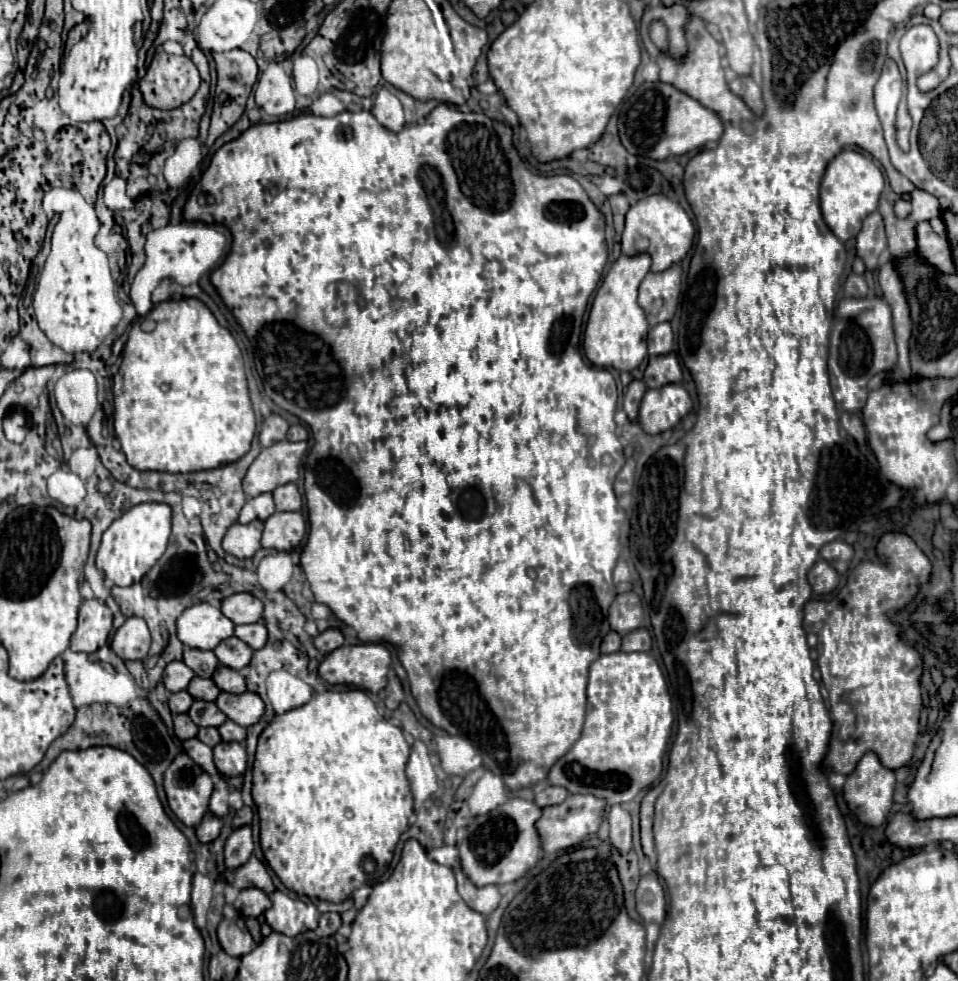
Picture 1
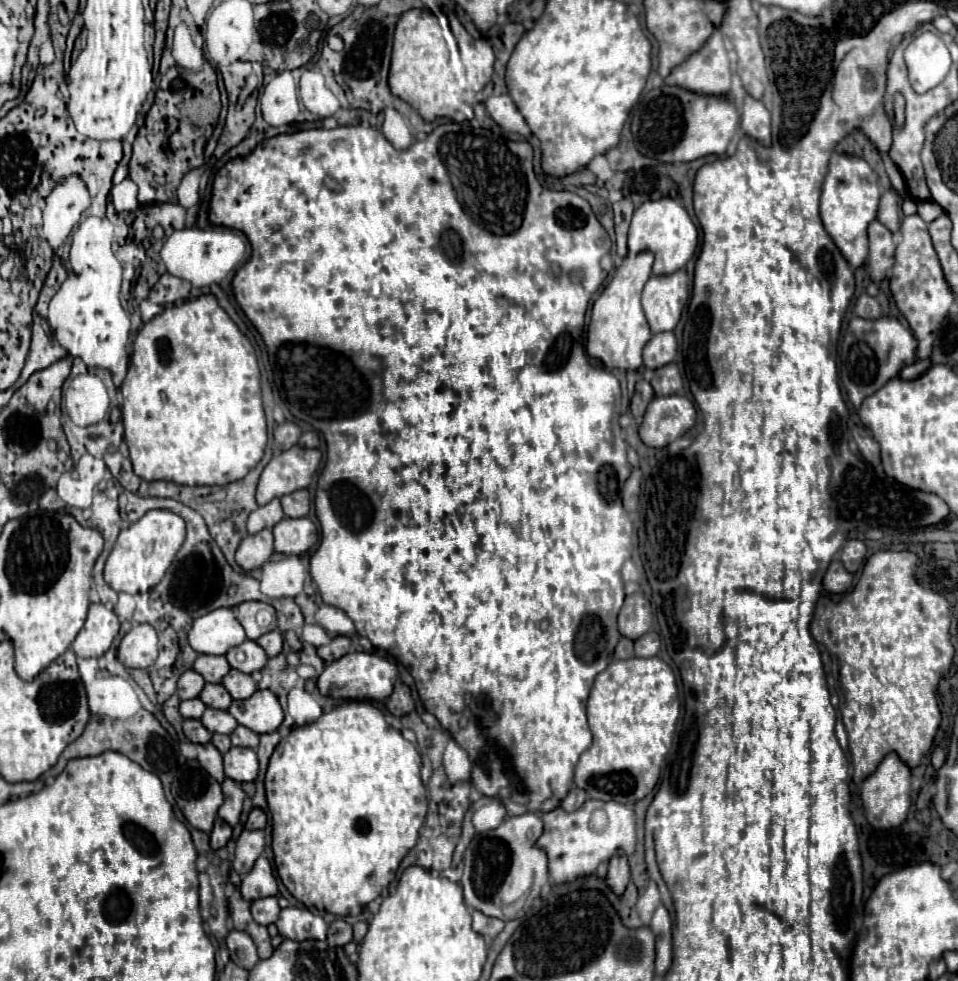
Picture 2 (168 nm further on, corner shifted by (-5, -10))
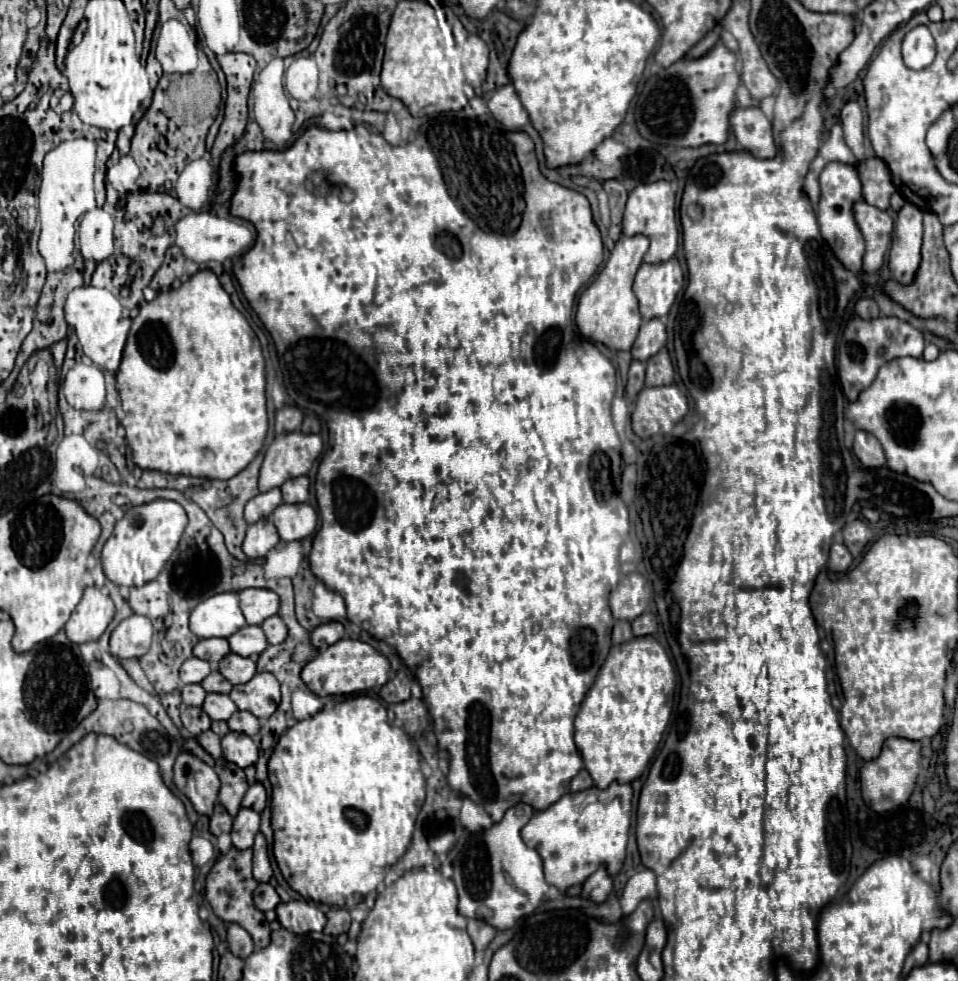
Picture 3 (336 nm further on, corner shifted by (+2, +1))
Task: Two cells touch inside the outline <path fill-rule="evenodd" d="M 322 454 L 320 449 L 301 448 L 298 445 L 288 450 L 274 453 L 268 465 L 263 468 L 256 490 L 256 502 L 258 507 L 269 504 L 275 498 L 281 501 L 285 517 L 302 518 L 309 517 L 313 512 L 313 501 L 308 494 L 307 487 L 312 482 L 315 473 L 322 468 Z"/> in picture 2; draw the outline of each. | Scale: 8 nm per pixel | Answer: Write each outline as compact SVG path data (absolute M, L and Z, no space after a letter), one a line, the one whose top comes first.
M298 445L292 446L288 450L274 453L268 465L263 468L257 484L255 498L258 507L269 504L275 498L282 498L287 494L292 494L296 490L307 489L314 474L320 472L322 459L320 449L301 448Z
M308 489L296 490L279 498L285 517L302 518L309 517L313 512L313 501L310 499Z

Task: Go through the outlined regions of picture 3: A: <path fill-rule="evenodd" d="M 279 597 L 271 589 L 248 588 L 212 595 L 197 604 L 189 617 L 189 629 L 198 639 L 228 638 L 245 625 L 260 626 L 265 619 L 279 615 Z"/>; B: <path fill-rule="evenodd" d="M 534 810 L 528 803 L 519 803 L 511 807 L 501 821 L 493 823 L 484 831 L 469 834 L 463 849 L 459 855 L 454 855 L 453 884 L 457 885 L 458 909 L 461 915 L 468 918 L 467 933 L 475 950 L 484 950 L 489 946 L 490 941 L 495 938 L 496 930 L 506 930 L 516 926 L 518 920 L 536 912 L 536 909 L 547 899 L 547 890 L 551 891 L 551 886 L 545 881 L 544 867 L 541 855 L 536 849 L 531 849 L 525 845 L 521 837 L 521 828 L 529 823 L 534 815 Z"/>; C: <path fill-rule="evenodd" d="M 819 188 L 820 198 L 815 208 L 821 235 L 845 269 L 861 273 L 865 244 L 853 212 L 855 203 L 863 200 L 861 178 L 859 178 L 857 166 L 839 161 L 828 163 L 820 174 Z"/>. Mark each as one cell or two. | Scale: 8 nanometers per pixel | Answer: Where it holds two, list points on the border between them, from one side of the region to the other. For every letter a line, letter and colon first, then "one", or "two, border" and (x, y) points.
A: two, border (238, 592), (238, 607), (246, 624)
B: two, border (468, 918), (475, 917), (486, 920), (495, 930)
C: one

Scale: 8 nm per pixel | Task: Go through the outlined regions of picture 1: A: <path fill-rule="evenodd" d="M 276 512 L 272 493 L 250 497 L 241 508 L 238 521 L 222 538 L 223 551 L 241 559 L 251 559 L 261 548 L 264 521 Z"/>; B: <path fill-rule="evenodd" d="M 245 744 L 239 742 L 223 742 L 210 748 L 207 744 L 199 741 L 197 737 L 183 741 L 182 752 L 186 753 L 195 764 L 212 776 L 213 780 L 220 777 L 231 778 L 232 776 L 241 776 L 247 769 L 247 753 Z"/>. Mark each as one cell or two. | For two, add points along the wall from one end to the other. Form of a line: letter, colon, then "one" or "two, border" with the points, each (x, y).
A: two, border (238, 520), (240, 523), (246, 523), (252, 519), (261, 519), (263, 521)
B: two, border (213, 749), (212, 760), (221, 775)

